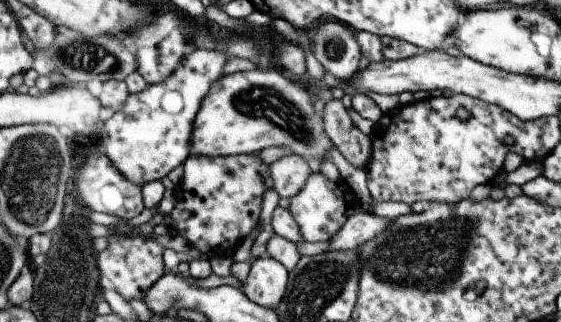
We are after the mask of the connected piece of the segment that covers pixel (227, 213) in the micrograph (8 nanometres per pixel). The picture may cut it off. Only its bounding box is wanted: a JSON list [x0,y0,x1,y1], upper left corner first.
[165,153,273,257]

